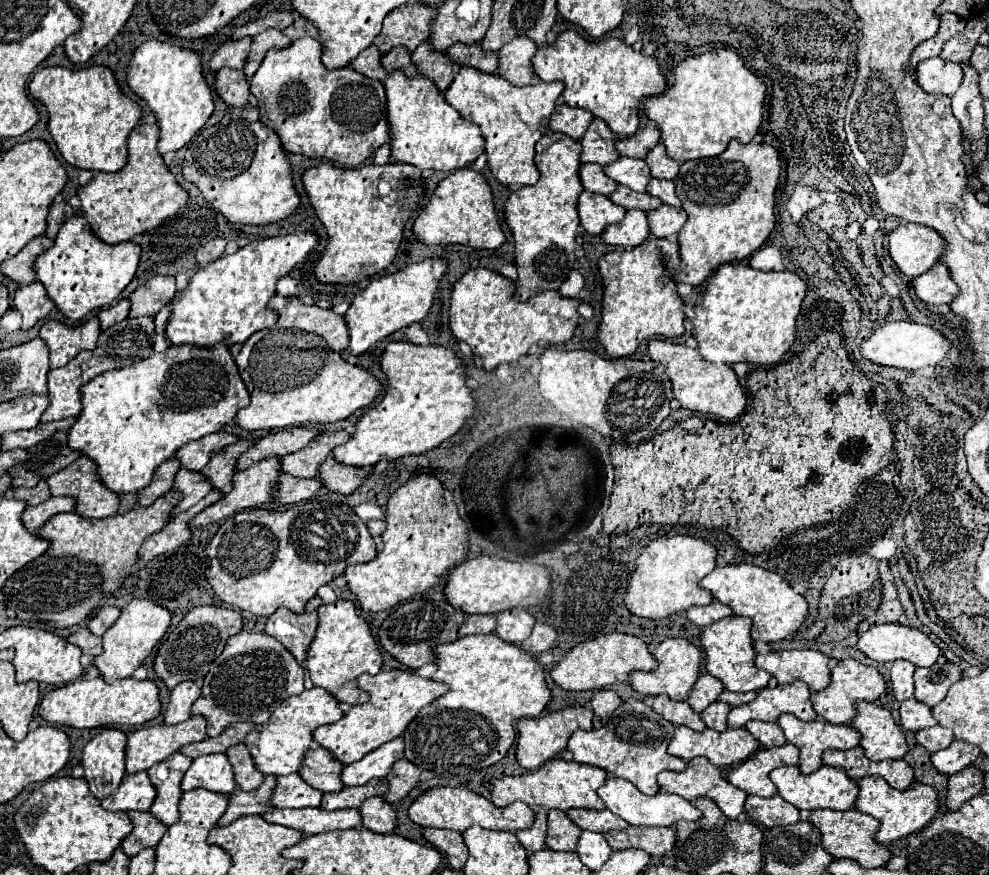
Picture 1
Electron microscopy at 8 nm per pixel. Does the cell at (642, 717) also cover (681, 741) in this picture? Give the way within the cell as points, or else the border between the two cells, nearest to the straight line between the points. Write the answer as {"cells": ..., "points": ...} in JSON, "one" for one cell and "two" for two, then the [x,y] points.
{"cells":"two","points":[[677,727],[676,730],[674,730],[674,735],[672,736],[670,743],[668,744],[667,751],[672,756],[682,758],[682,760],[687,761]]}

